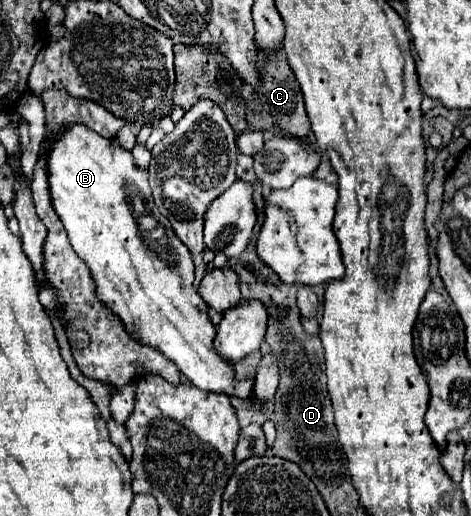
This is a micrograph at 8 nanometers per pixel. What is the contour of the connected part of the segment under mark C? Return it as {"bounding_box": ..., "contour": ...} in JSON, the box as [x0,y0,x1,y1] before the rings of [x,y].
{"bounding_box":[172,45,310,139],"contour":[[[174,45],[174,65],[176,65],[176,87],[172,103],[188,111],[198,99],[210,99],[214,103],[224,103],[222,111],[236,133],[242,131],[272,131],[278,135],[280,131],[290,137],[306,139],[310,135],[310,119],[304,109],[304,97],[300,85],[288,67],[284,53],[276,53],[272,57],[258,57],[256,67],[260,75],[260,85],[254,89],[246,85],[234,67],[218,53],[218,49],[200,47],[200,45]]]}

